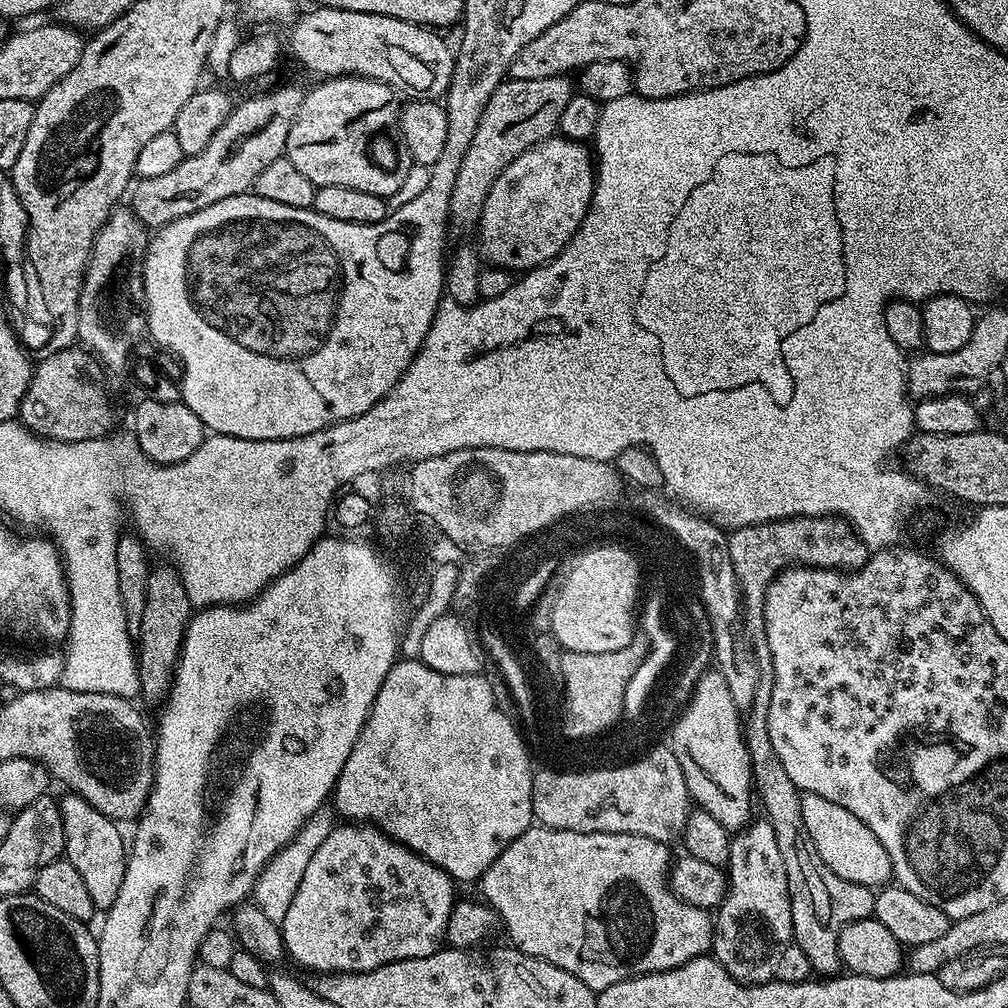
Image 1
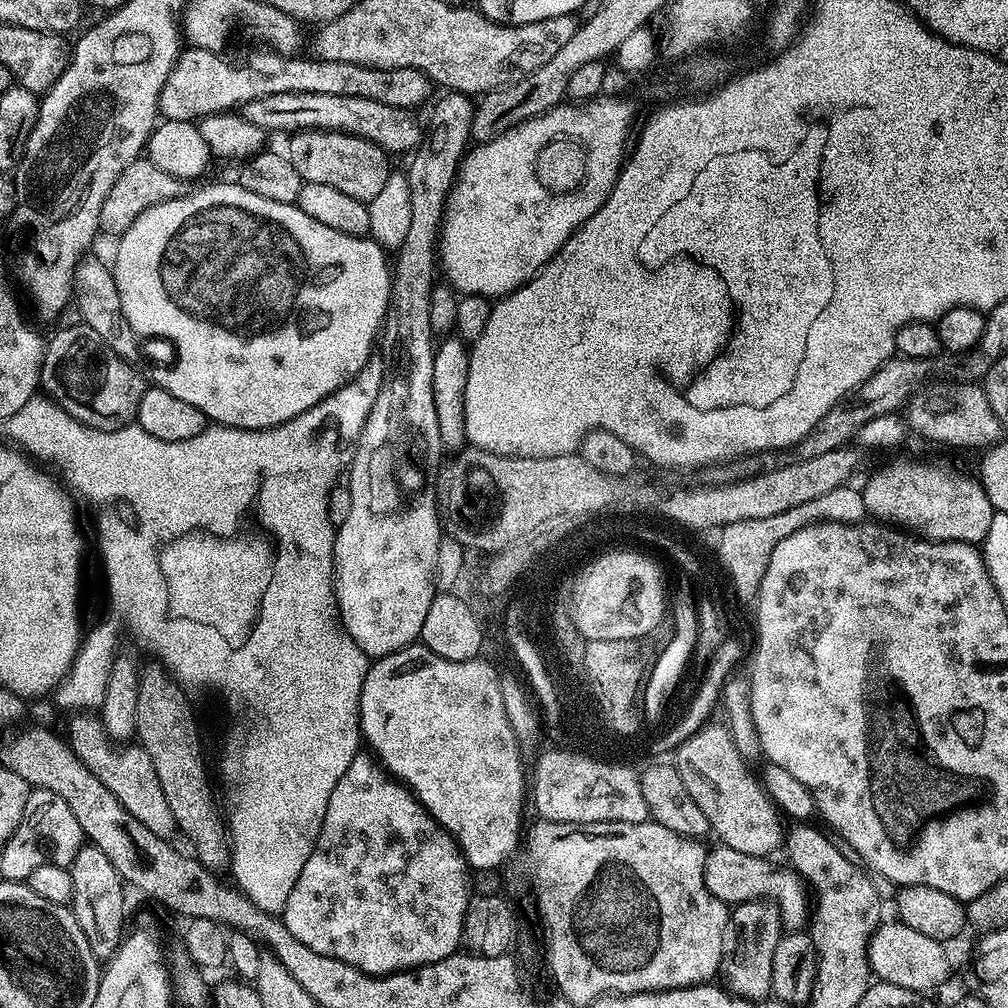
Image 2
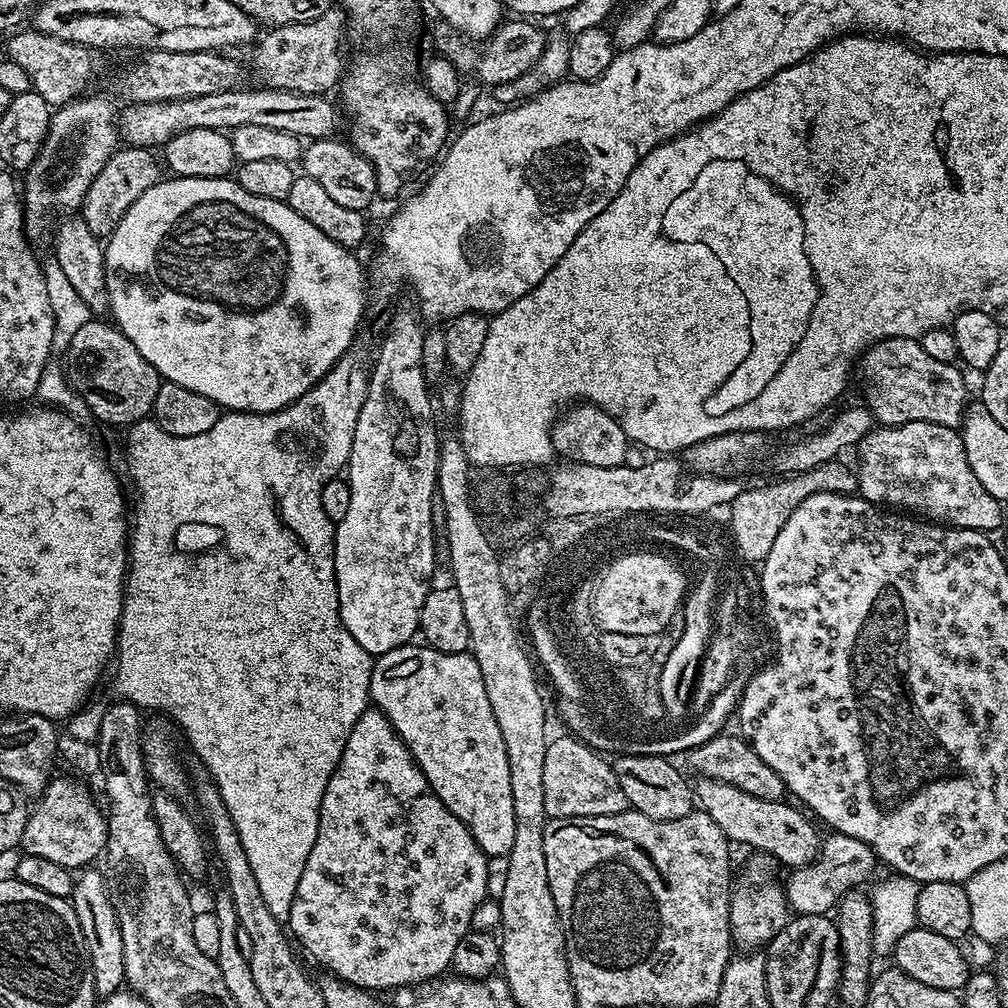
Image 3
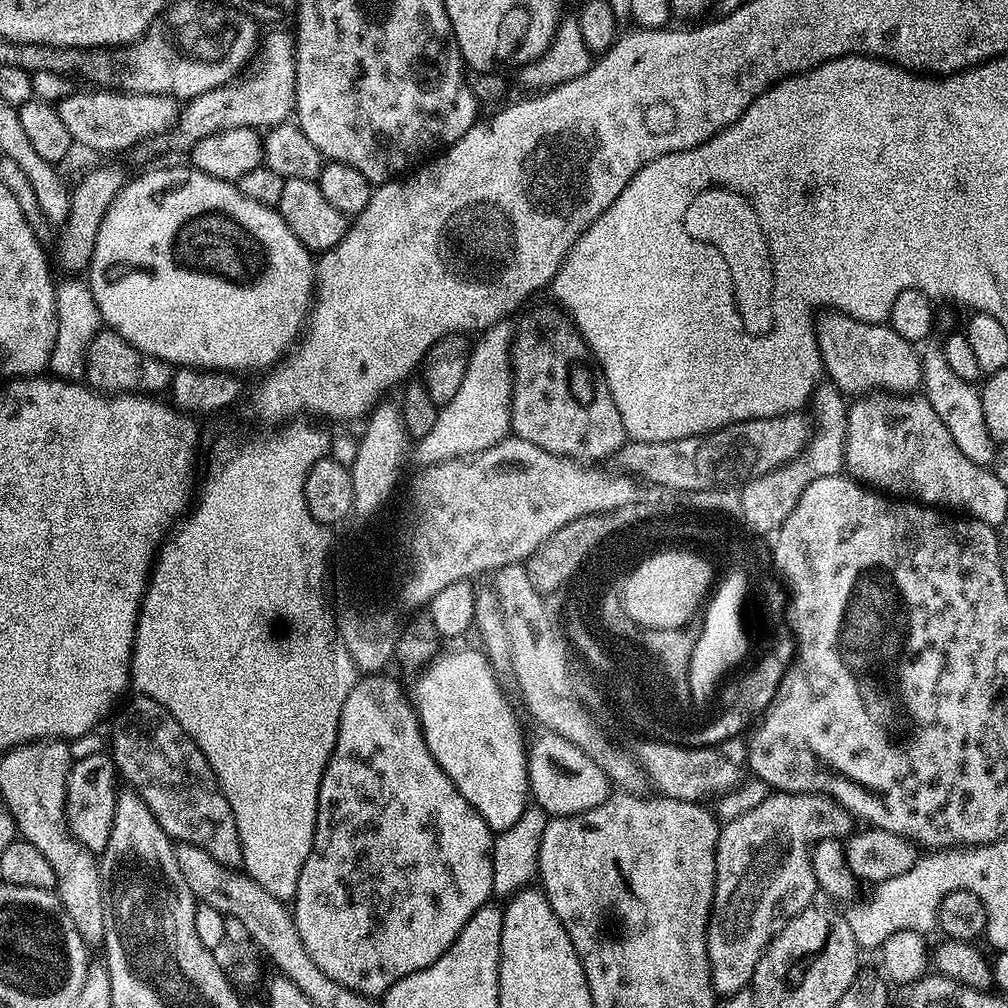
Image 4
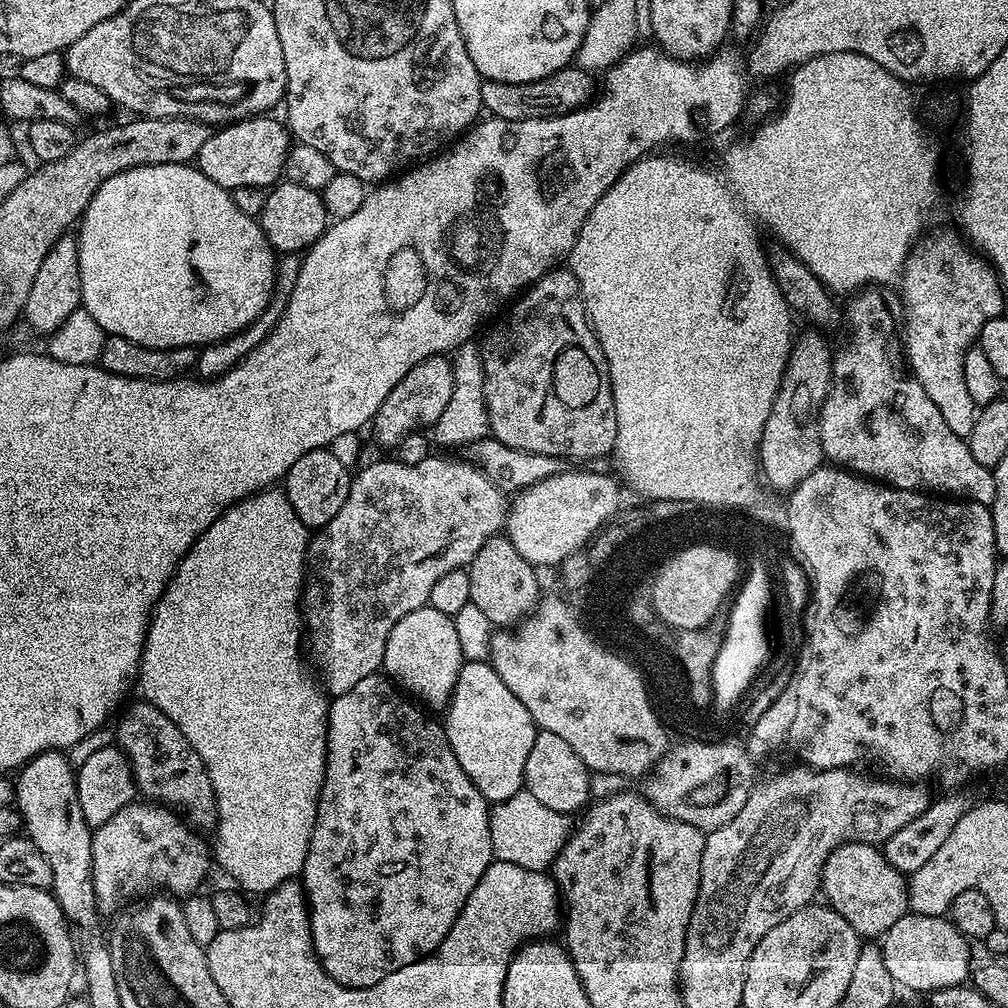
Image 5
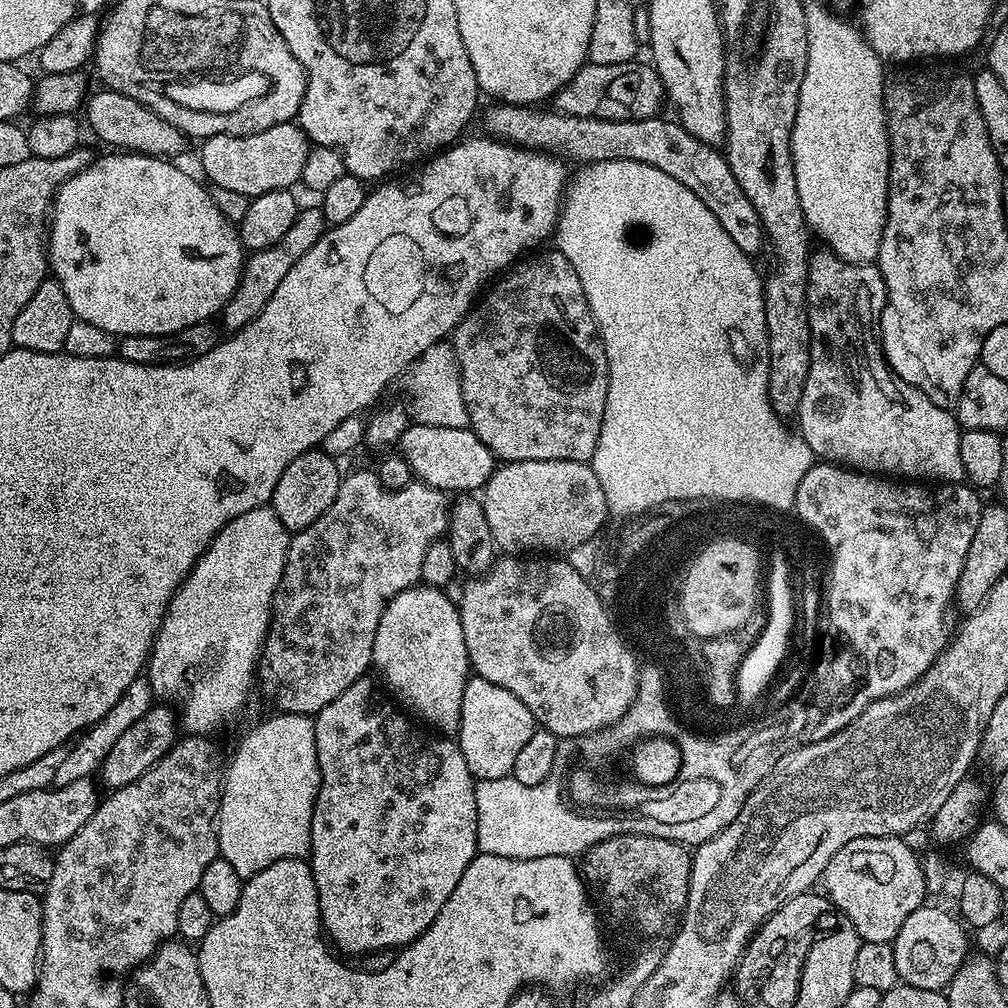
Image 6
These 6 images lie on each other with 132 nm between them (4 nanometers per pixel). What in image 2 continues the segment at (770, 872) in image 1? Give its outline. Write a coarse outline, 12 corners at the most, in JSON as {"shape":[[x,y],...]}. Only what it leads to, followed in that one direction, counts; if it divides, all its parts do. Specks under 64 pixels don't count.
{"shape":[[775,904],[731,909],[736,945],[723,983],[743,1000],[772,996],[774,950],[782,935]]}

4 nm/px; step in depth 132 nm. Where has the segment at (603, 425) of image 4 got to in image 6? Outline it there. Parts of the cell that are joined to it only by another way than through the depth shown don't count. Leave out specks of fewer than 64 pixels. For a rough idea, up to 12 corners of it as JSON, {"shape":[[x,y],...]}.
{"shape":[[558,250],[450,340],[500,462],[591,461],[608,363]]}

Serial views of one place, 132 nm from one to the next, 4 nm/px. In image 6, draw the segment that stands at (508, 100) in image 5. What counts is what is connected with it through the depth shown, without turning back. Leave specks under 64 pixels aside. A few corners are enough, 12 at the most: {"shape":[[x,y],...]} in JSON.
{"shape":[[651,63],[593,64],[555,94],[567,116],[661,115]]}

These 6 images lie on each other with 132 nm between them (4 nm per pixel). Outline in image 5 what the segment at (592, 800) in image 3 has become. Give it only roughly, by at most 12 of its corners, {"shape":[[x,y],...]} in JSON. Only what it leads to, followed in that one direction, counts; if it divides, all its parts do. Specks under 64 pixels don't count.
{"shape":[[537,731],[524,788],[573,814],[593,773],[558,734]]}

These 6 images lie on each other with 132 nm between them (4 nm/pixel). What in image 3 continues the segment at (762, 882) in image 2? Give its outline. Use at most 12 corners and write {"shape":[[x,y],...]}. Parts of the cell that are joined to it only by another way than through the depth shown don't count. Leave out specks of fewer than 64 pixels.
{"shape":[[829,831],[813,864],[787,873],[788,906],[831,913],[878,868],[876,852]]}

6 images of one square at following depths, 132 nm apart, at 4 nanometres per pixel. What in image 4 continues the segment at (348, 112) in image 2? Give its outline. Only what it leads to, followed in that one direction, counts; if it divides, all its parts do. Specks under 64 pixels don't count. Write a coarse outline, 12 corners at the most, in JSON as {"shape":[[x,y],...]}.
{"shape":[[73,90],[56,105],[73,145],[127,153],[169,132],[181,101]]}

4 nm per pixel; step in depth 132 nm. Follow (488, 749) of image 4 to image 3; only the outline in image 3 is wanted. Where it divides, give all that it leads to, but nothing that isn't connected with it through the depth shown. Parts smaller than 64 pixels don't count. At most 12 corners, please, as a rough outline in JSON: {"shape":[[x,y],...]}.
{"shape":[[409,642],[368,695],[485,856],[510,762],[468,652]]}

